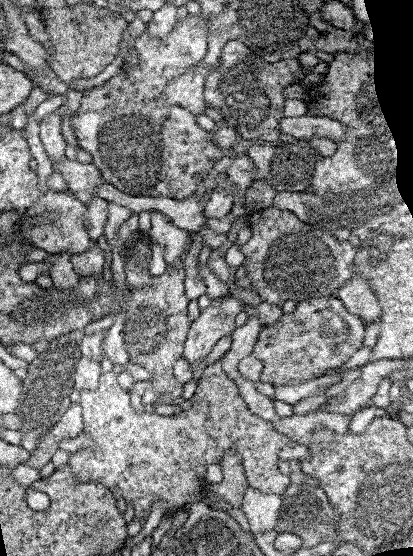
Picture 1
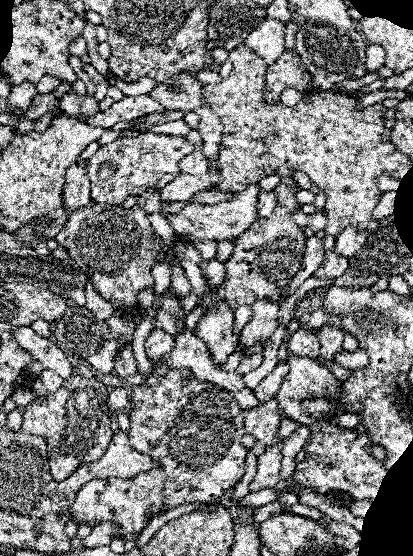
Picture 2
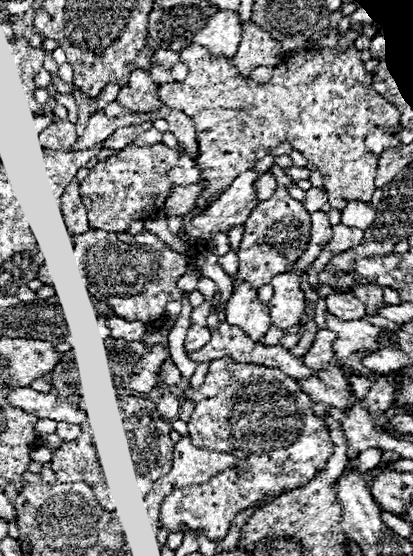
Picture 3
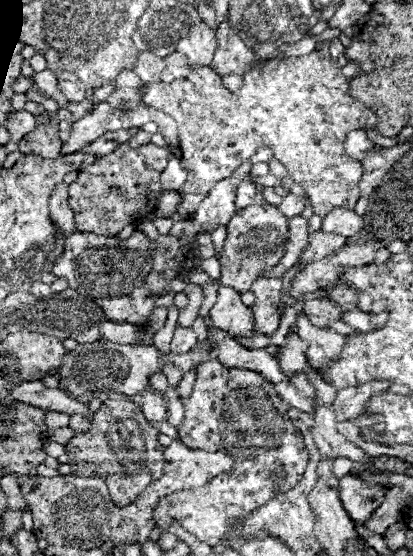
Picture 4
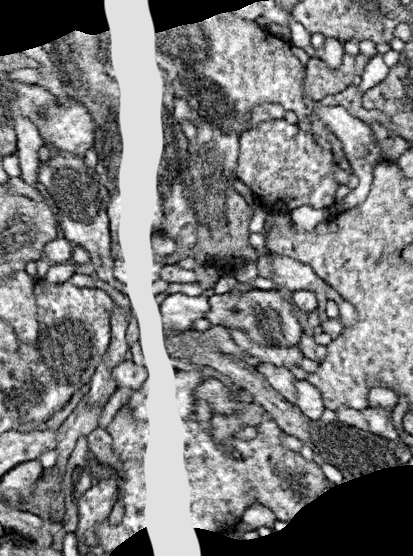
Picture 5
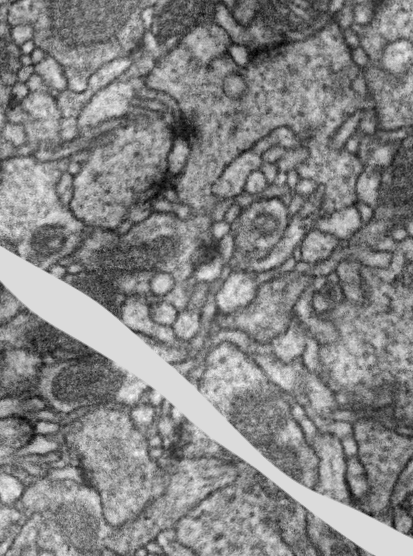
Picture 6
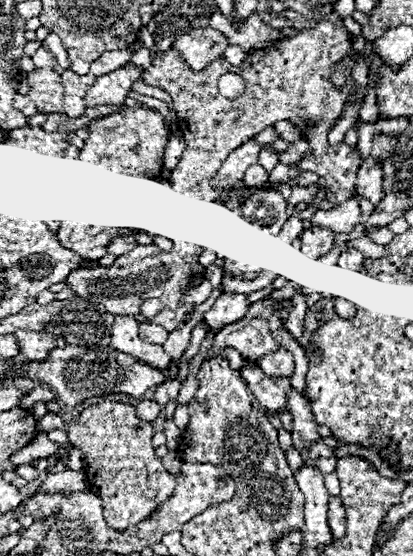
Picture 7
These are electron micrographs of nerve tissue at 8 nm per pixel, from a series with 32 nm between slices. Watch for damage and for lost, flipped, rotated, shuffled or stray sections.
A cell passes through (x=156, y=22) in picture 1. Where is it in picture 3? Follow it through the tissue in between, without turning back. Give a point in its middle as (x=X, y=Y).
(x=190, y=545)

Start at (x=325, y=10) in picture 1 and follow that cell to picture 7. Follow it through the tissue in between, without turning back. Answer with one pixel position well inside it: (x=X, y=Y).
(x=6, y=497)

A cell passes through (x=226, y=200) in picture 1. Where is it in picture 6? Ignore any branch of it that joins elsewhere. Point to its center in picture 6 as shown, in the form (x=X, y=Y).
(x=187, y=327)

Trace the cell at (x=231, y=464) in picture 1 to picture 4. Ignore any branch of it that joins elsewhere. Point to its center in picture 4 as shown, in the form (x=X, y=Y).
(x=232, y=56)

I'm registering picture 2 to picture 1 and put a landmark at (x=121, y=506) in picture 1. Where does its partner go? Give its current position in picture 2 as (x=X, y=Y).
(x=390, y=125)

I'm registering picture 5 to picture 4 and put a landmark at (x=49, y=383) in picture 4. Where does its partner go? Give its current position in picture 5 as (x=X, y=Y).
(x=43, y=153)

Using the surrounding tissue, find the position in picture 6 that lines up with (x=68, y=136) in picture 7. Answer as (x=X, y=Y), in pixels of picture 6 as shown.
(x=60, y=162)

